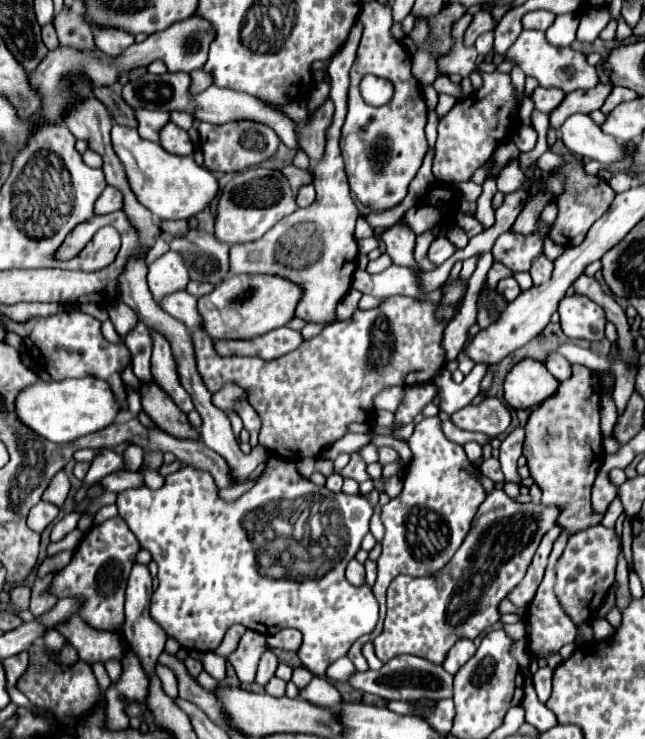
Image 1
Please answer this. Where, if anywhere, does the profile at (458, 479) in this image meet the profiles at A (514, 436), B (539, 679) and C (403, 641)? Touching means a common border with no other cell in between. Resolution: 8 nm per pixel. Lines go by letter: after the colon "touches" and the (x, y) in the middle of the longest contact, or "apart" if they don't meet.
A: apart
B: apart
C: touches (425, 576)

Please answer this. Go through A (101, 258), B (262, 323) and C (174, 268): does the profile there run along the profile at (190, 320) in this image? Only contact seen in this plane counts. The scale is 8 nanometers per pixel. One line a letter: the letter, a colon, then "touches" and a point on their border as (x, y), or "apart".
A: apart
B: touches (200, 313)
C: touches (172, 293)

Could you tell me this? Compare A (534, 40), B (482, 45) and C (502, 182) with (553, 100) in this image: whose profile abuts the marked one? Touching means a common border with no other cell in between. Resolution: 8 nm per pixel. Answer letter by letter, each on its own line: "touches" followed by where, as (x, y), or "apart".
A: touches (552, 87)
B: apart
C: apart

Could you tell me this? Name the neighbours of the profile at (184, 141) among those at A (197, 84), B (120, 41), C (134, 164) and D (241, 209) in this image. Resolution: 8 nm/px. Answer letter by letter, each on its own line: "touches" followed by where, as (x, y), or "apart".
A: apart
B: apart
C: touches (173, 153)
D: apart

